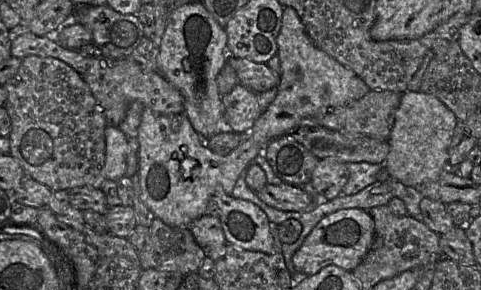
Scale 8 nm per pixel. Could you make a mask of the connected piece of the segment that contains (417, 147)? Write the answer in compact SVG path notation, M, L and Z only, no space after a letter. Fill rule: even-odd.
M409 91L402 93L384 163L389 177L414 188L438 179L442 171L449 167L448 147L457 122L455 114L434 95Z

